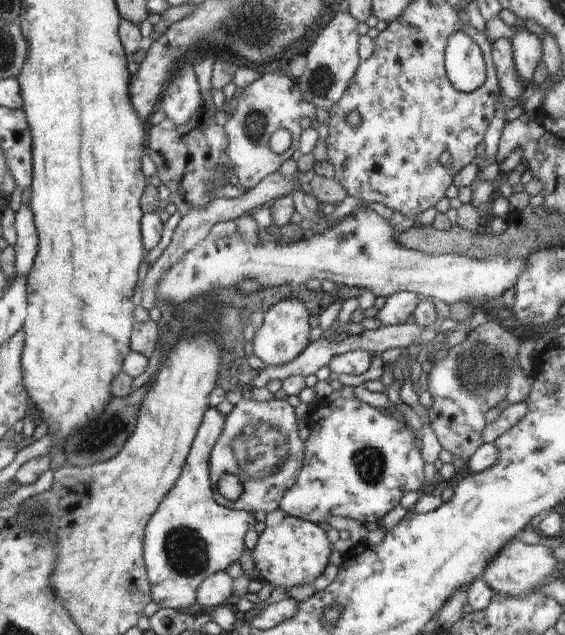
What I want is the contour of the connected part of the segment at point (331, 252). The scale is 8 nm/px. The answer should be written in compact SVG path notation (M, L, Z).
M356 209L322 233L314 232L307 240L299 237L297 242L289 244L249 244L239 232L223 238L210 236L195 244L161 276L157 284L158 306L179 304L217 288L235 288L243 280L255 280L261 288L271 288L306 284L311 278L369 290L381 301L397 292L410 291L447 305L473 302L481 306L488 298L501 297L508 289L515 288L527 264L525 258L510 257L509 253L487 256L483 260L448 253L427 255L401 248L401 244L395 242L395 232L376 212Z

